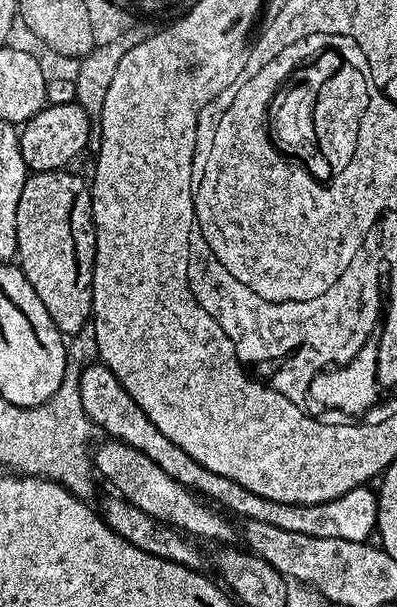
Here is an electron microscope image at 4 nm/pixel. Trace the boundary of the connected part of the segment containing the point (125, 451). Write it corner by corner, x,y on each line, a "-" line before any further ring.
108,439
94,449
92,465
116,489
114,490
124,501
133,504
139,511
153,516
163,525
182,530
184,535
192,539
208,538
212,544
231,544
237,538
236,523
205,503
198,495
177,484
149,456
138,452
124,442

